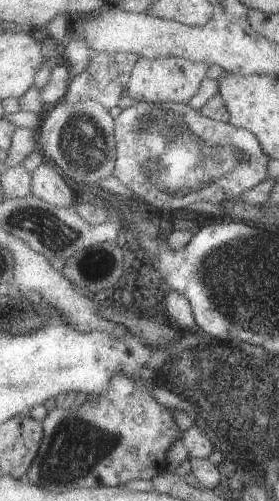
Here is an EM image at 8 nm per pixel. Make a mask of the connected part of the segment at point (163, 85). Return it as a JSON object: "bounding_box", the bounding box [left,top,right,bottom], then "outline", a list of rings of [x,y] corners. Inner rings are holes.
{"bounding_box":[128,57,210,105],"outline":[[[140,57],[131,74],[131,81],[128,86],[128,94],[138,102],[151,102],[156,105],[162,103],[188,103],[189,100],[198,94],[202,83],[210,70],[208,63],[191,61],[184,57],[162,57],[151,59]]]}

